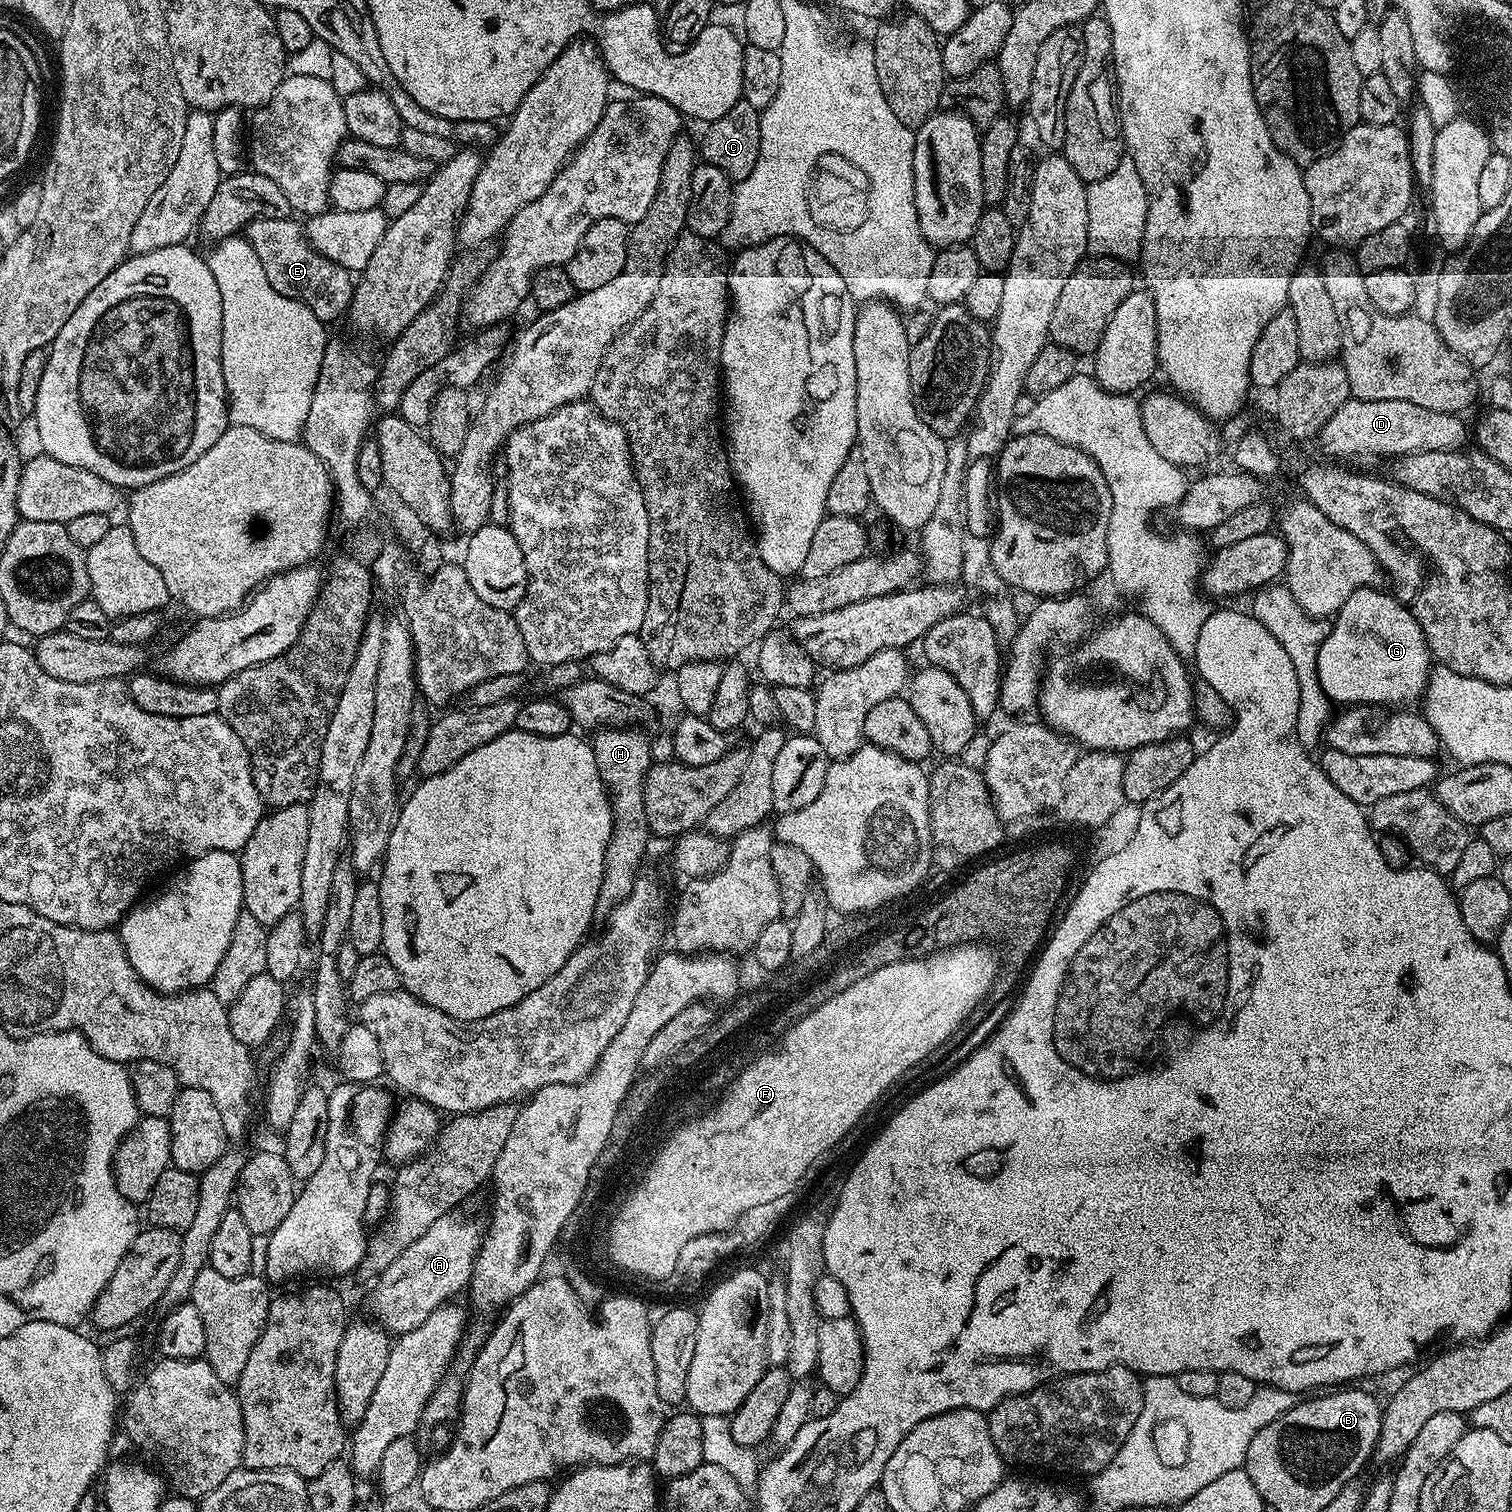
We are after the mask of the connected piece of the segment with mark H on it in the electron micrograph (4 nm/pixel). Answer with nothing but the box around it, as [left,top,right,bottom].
[590,726,654,918]

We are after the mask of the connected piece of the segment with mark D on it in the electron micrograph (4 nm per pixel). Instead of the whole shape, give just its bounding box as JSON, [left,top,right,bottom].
[1318,398,1464,466]

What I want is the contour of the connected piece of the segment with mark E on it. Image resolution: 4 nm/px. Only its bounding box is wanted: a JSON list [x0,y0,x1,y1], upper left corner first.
[246,218,353,326]

